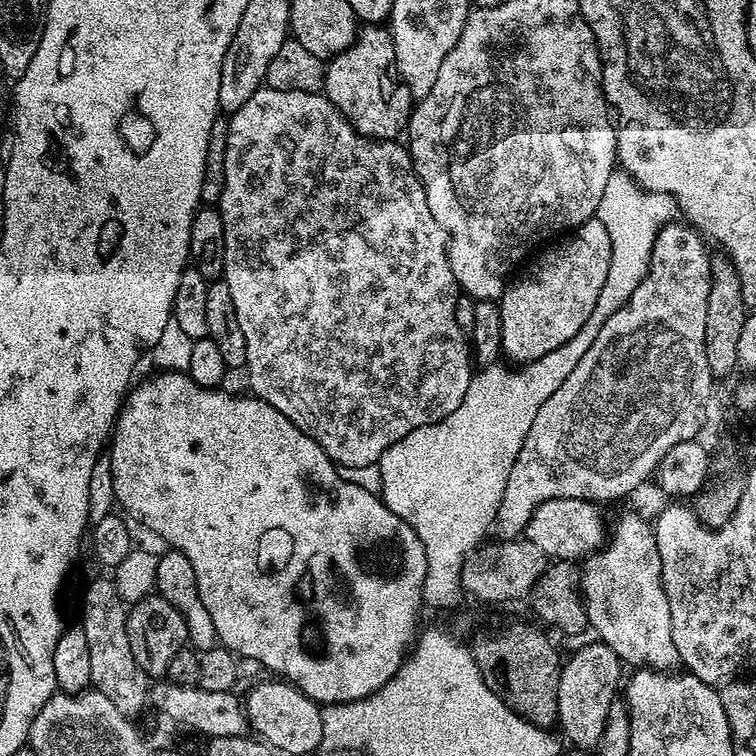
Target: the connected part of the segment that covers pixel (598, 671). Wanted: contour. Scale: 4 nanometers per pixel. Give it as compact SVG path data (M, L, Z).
M599 640L580 647L563 663L559 680L557 723L576 747L590 752L600 744L610 706L617 699L618 686L622 684L622 670L624 666L617 655Z

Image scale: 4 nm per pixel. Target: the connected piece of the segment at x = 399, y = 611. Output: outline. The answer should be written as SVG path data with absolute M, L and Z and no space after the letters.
M157 371L155 375L140 385L137 383L129 391L120 415L116 417L110 437L115 503L120 508L124 507L123 511L133 521L141 520L154 535L161 536L169 549L184 552L186 558L190 558L198 578L198 594L202 598L202 606L206 606L206 614L210 614L210 622L214 622L217 641L237 657L245 656L277 672L277 677L290 682L320 706L364 700L386 686L404 665L417 639L416 623L420 620L420 608L425 607L426 550L418 534L414 534L411 526L400 520L394 510L384 505L383 499L373 489L372 493L352 480L343 480L337 465L325 454L324 448L306 433L300 432L286 414L274 410L274 406L265 400L252 394L231 396L220 388L203 388L189 378L187 371Z

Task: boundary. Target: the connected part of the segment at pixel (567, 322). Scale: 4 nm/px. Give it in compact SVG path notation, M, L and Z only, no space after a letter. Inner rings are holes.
M595 218L588 220L567 238L556 243L548 246L553 246L553 248L545 247L535 257L537 260L533 259L515 277L514 282L509 283L504 290L504 295L498 301L502 320L503 355L509 356L507 357L509 361L516 360L512 362L520 366L550 354L550 350L558 350L566 342L570 342L570 338L574 338L574 334L578 334L582 326L586 326L586 318L594 314L594 306L598 306L598 294L602 294L602 285L606 283L606 274L610 270L610 258L612 257L610 234L606 234L606 226L602 226L600 220Z

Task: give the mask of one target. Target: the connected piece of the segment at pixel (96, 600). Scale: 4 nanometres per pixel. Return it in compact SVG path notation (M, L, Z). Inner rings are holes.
M111 579L89 582L80 612L84 615L82 627L86 634L86 643L90 645L91 687L106 694L106 698L114 702L114 706L123 716L136 718L143 710L144 703L149 703L150 677L138 666L133 651L130 650L127 633L128 611L124 599L118 594Z

